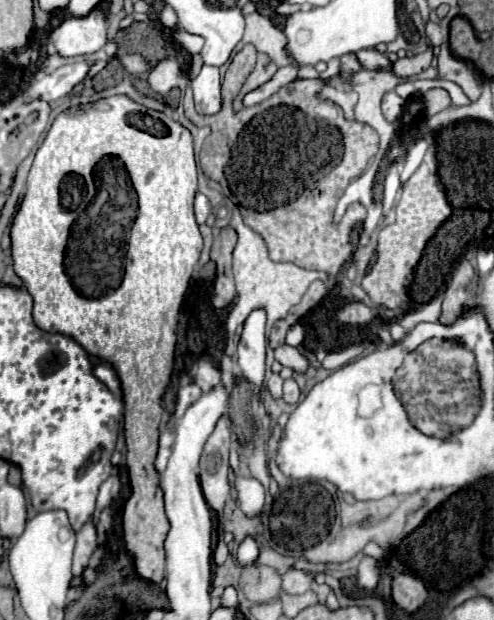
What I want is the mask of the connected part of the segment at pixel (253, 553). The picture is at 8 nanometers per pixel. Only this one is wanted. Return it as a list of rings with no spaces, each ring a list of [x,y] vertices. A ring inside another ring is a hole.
[[[247,535],[247,537],[241,541],[239,549],[237,549],[235,561],[237,561],[239,567],[251,567],[251,565],[255,565],[257,557],[259,557],[259,545],[257,545],[255,537]]]

